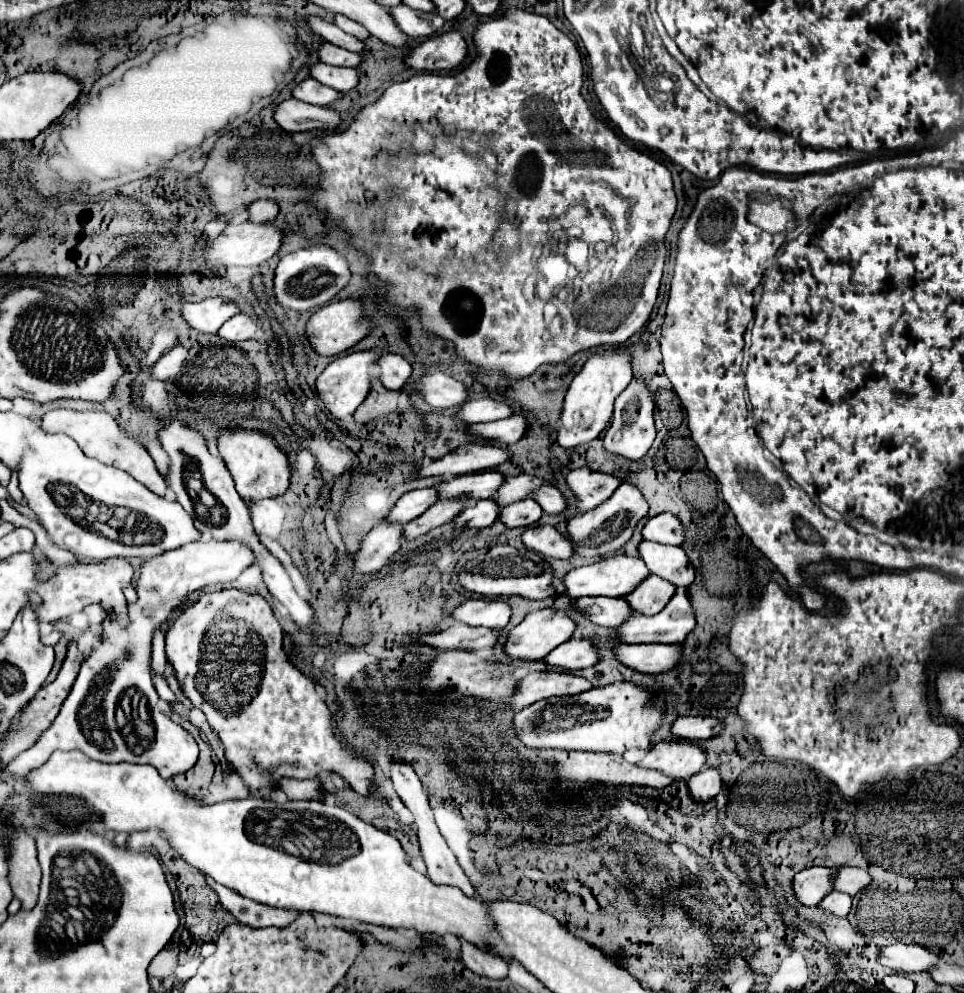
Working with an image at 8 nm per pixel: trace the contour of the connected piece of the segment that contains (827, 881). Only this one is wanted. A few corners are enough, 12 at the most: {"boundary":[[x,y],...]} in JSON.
{"boundary":[[811,866],[791,888],[801,906],[817,906],[831,892],[833,870]]}

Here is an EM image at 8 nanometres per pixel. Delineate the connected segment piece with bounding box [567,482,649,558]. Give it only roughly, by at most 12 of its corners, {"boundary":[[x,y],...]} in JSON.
{"boundary":[[637,486],[567,522],[575,554],[607,556],[647,514]]}

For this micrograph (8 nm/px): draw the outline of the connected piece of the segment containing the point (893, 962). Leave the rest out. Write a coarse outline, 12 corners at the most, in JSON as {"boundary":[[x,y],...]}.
{"boundary":[[915,942],[881,948],[877,962],[895,972],[923,972],[939,958]]}

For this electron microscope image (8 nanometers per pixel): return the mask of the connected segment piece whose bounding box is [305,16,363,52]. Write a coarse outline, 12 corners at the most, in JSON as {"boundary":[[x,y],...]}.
{"boundary":[[319,16],[305,22],[327,42],[351,52],[363,52],[363,42]]}

